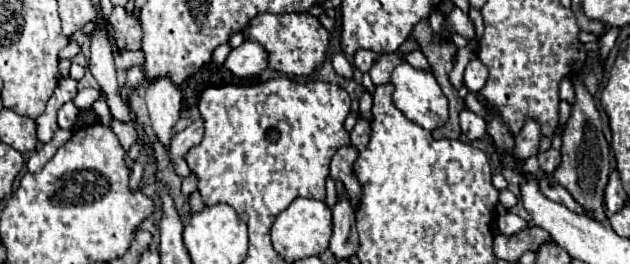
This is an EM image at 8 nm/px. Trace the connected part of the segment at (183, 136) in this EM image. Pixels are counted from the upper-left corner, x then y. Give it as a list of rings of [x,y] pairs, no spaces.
[[[200,118],[194,120],[186,130],[178,132],[178,134],[172,138],[168,152],[170,152],[172,160],[174,160],[176,172],[178,172],[180,176],[188,176],[188,174],[190,174],[190,170],[188,170],[186,162],[182,162],[182,158],[184,158],[184,154],[186,154],[192,146],[198,146],[198,144],[202,142],[202,138],[204,138],[204,122],[202,122]]]

